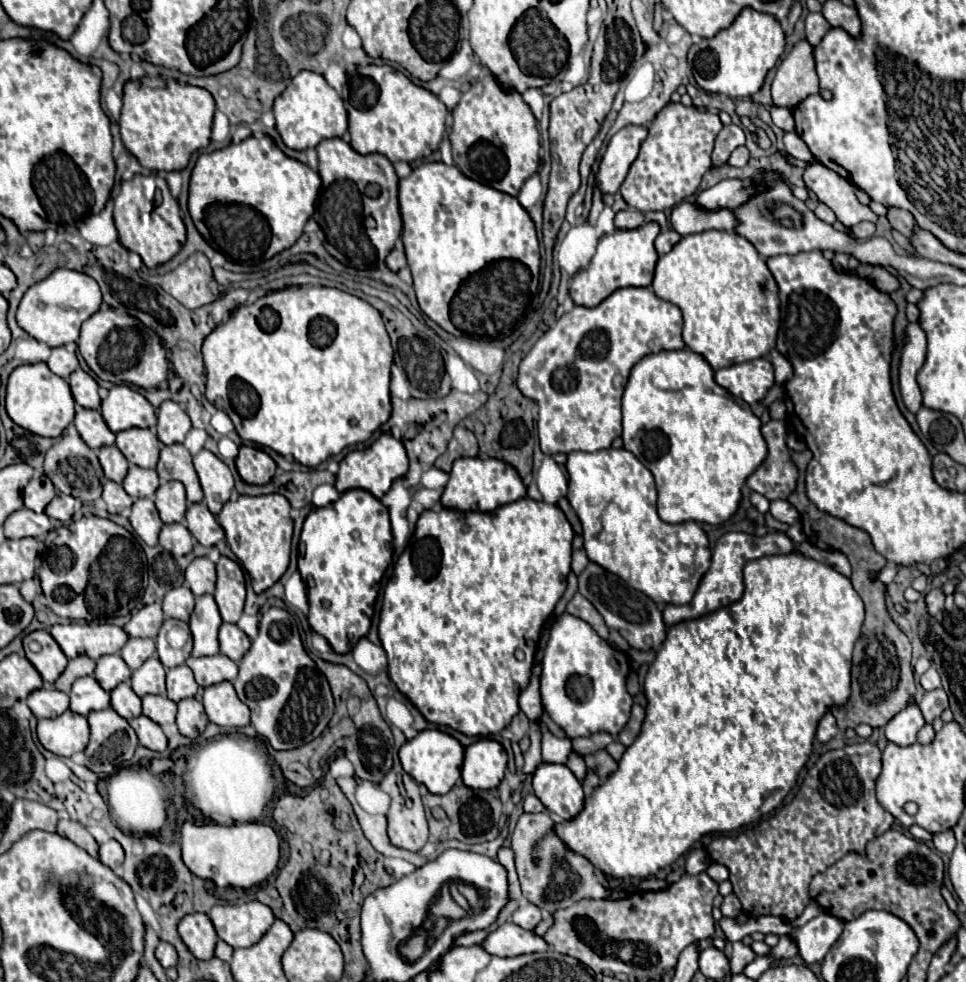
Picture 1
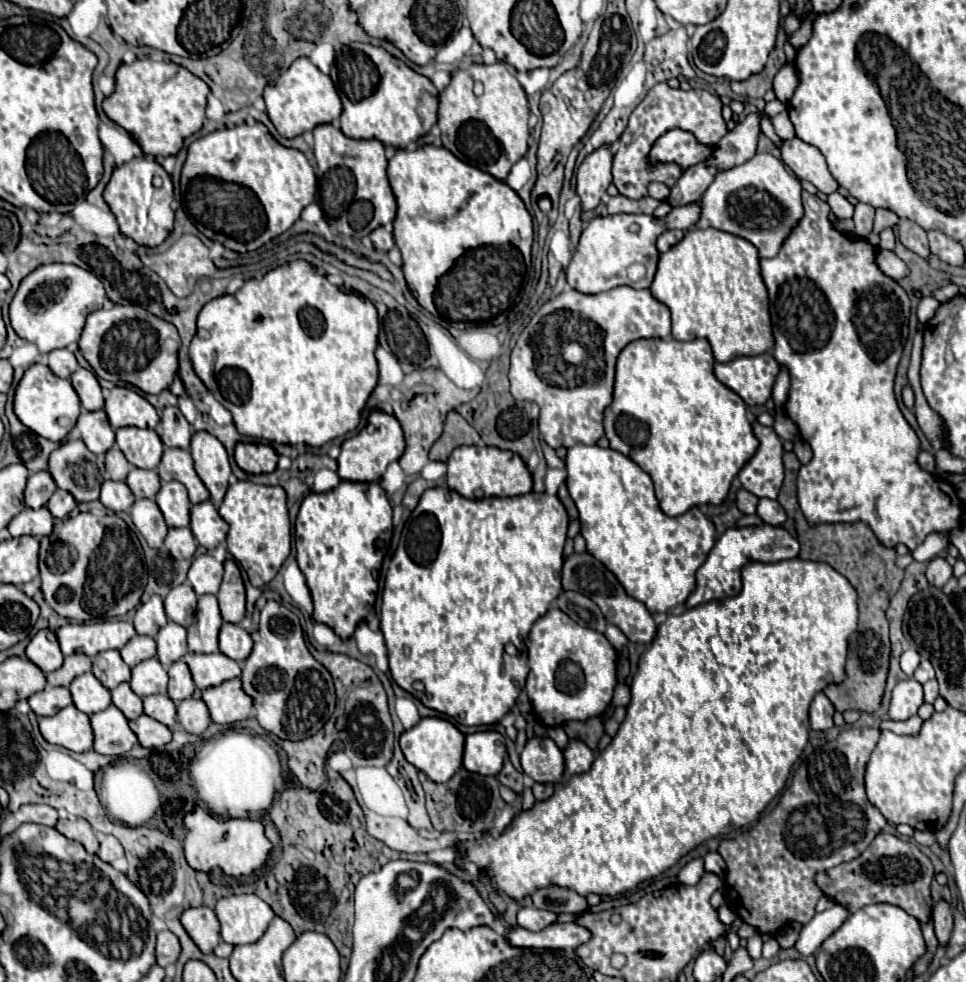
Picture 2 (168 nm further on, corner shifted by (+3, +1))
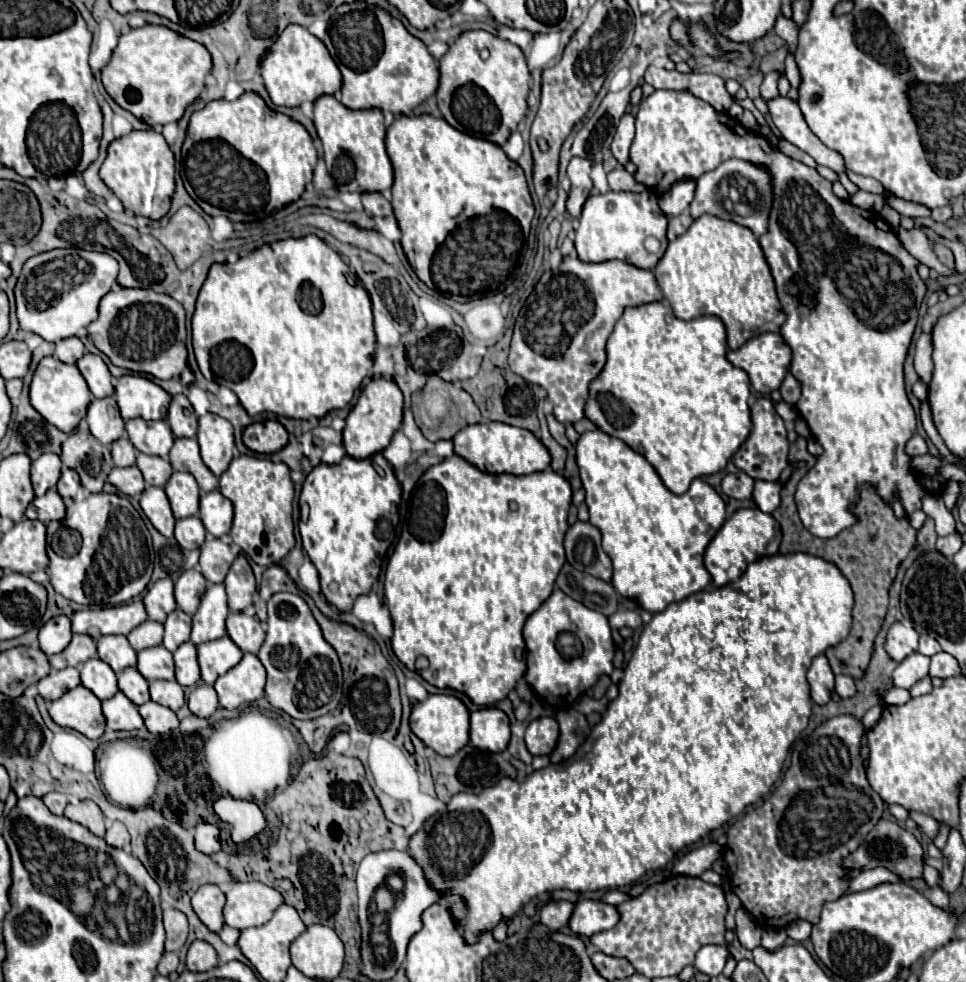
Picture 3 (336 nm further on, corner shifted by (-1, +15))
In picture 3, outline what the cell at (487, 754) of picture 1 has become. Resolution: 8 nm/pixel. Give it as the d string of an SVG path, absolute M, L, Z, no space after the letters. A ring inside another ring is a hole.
M488 707L470 715L470 743L500 753L510 743L510 723L504 711Z

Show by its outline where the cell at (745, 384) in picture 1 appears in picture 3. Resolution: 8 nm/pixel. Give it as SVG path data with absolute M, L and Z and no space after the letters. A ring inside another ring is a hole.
M762 333L760 337L746 341L740 349L728 351L726 357L734 367L748 373L750 383L758 393L768 395L780 387L792 355L778 333Z

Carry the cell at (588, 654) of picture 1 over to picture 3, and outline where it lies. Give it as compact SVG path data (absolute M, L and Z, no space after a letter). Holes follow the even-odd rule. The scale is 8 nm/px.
M554 589L544 605L528 617L524 641L528 649L528 671L524 679L552 707L560 707L570 695L588 691L602 675L610 675L614 669L614 641L608 617L580 605L560 589Z

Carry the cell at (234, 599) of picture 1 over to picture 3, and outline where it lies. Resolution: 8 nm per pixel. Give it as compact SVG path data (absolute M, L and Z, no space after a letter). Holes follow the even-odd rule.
M238 555L236 561L232 563L224 579L224 587L228 593L230 611L244 611L248 605L252 605L256 583L254 583L254 573L244 555Z

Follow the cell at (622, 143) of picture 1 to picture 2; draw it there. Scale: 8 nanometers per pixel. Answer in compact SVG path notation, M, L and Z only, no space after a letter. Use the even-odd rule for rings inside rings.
M608 145L588 155L576 171L576 195L582 201L582 211L596 209L602 197L606 197L606 189L610 183L612 183L612 153Z

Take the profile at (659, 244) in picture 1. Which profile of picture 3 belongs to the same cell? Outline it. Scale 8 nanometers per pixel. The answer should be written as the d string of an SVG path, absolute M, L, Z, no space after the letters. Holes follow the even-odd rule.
M680 213L676 217L670 217L668 219L668 241L676 239L678 235L682 235L688 229L690 223L692 223L692 217L688 213Z

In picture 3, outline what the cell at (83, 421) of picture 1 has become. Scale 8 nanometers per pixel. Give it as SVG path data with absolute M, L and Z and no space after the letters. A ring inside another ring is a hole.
M114 397L92 399L92 403L88 405L86 421L90 425L90 433L102 445L110 445L116 439L120 439L120 437L126 435L124 421L120 417L120 411L118 411L118 405L116 405Z

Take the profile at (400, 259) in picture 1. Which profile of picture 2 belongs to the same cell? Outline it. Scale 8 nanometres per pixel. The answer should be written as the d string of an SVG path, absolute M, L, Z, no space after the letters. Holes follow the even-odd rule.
M388 225L376 227L376 229L370 233L370 239L372 239L374 247L380 249L380 251L388 251L390 247L394 247L394 237L392 237L392 231L390 231Z

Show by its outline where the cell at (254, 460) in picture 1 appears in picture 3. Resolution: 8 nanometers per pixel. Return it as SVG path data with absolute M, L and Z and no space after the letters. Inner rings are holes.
M264 421L264 423L252 423L242 433L244 445L254 453L276 453L288 443L288 433L278 421Z

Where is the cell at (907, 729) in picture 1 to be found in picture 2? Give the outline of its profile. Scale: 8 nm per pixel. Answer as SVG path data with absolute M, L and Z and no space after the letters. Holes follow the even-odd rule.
M914 677L898 681L896 687L892 689L892 701L890 701L888 715L894 721L904 721L910 715L914 715L922 703L924 703L922 685Z

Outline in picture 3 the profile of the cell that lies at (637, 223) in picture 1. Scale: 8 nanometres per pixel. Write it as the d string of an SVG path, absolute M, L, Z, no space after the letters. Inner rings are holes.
M616 167L614 171L608 173L608 183L612 191L632 191L632 193L642 193L642 191L650 191L644 183L638 183L626 169Z

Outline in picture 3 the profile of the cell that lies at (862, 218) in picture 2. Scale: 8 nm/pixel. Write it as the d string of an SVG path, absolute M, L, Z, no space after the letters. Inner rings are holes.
M847 170L846 174L852 183L856 183L856 185L858 185L858 189L868 191L868 193L876 193L876 195L882 195L882 193L884 193L884 187L882 187L876 179L862 177L862 175L858 175L850 170Z

